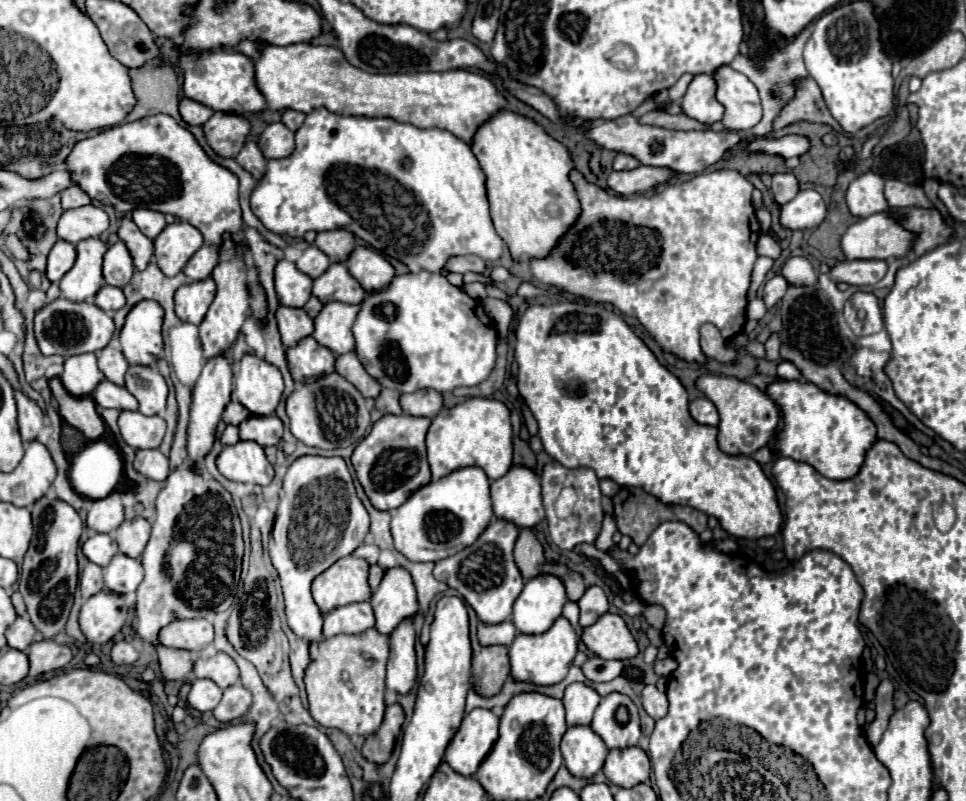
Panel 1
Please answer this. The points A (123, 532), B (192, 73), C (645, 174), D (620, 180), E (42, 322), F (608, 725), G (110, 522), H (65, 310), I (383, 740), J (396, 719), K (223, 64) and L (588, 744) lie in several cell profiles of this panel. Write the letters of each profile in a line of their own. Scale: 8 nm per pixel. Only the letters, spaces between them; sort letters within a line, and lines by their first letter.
A
B K
C D
E H
F
G
I J
L

